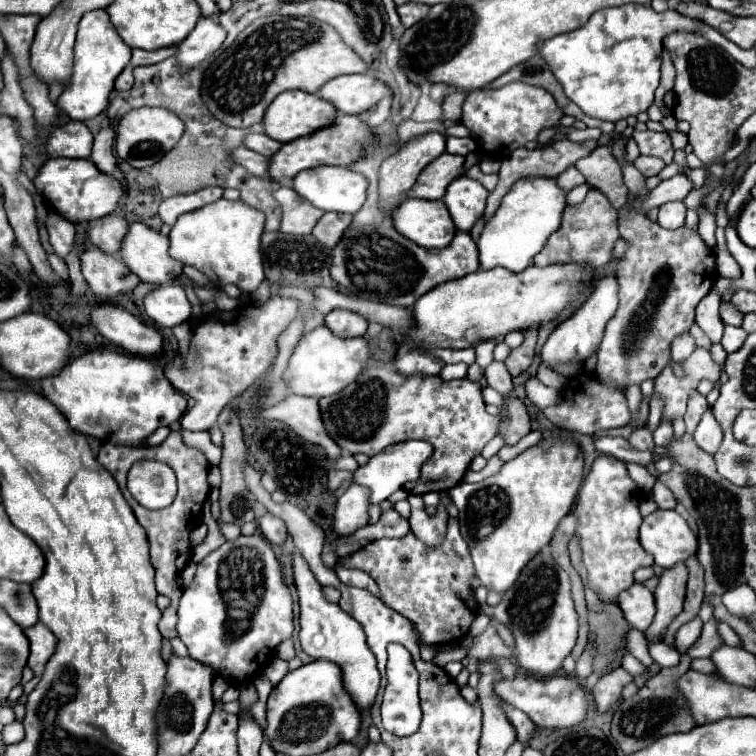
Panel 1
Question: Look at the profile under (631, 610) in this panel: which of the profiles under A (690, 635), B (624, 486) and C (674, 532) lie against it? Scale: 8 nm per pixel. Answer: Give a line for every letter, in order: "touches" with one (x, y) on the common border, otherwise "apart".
A: apart
B: touches (624, 590)
C: apart

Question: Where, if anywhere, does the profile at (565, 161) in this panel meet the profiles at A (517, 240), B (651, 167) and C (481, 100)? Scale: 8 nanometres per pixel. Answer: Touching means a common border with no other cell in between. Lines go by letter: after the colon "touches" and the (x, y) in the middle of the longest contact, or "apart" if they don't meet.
A: touches (513, 186)
B: apart
C: touches (510, 151)

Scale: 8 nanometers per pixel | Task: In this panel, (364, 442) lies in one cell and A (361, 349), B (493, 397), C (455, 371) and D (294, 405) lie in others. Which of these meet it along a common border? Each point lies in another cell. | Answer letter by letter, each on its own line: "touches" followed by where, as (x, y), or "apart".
A: touches (345, 386)
B: touches (482, 396)
C: touches (452, 379)
D: touches (326, 429)

